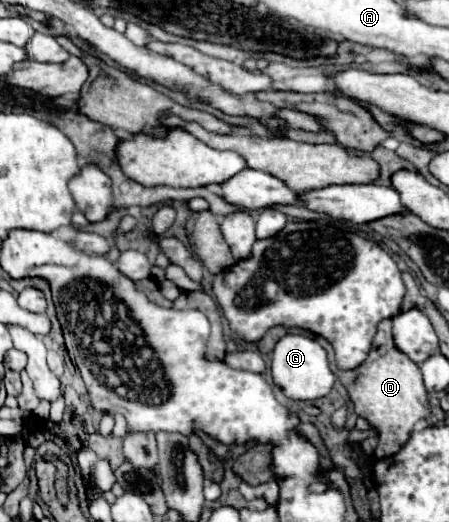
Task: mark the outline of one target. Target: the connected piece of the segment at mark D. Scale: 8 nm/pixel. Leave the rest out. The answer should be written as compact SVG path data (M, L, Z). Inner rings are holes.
M385 319L379 323L369 359L353 371L341 371L335 363L331 345L323 343L323 347L329 351L331 371L341 381L341 385L347 389L349 399L353 401L355 413L363 417L365 421L369 421L379 433L379 445L377 445L375 457L383 459L383 457L395 455L407 443L413 431L413 425L419 419L427 419L431 415L431 407L429 407L429 399L427 399L427 391L423 385L419 365L407 359L407 355L403 355L393 343L391 319Z

